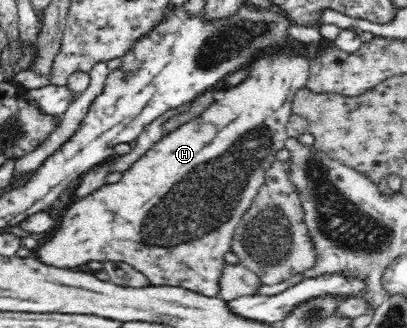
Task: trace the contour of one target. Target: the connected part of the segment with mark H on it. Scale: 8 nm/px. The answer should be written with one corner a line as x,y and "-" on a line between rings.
290,45
287,47
275,47
263,56
256,58
248,67
247,77
236,87
227,88
221,95
214,100
211,105
205,108
196,118
189,120
187,123
180,125
174,131
163,136
156,142
144,155
123,171
122,178
116,183
105,183
98,187
93,193
87,193
85,197
81,197
73,201
63,215
61,225
55,227
49,234
49,239
39,246
35,251
36,256
43,263
51,266
66,268
71,270
78,265
85,265
88,261
115,261
123,262
131,265
136,271
147,277
150,285
153,286
169,286
179,287
185,290
194,291
197,294
205,295
205,297
213,298
219,294
220,278
224,268
223,255
229,253
231,243
237,224
241,221
243,214
252,206
259,188
265,185
265,173
271,167
271,163
275,161
277,151
283,149
288,137
286,125
292,113
292,101
297,91
302,87
306,87
306,81
310,72
310,60
307,59

